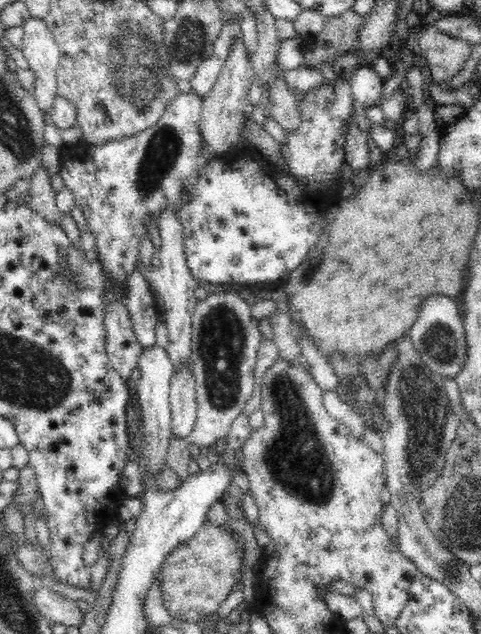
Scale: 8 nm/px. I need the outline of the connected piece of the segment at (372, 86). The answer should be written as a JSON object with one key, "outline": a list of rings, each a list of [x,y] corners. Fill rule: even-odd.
{"outline":[[[369,64],[355,68],[348,79],[348,84],[352,97],[363,104],[365,109],[374,107],[371,105],[374,105],[373,103],[379,99],[383,86],[377,70]]]}

